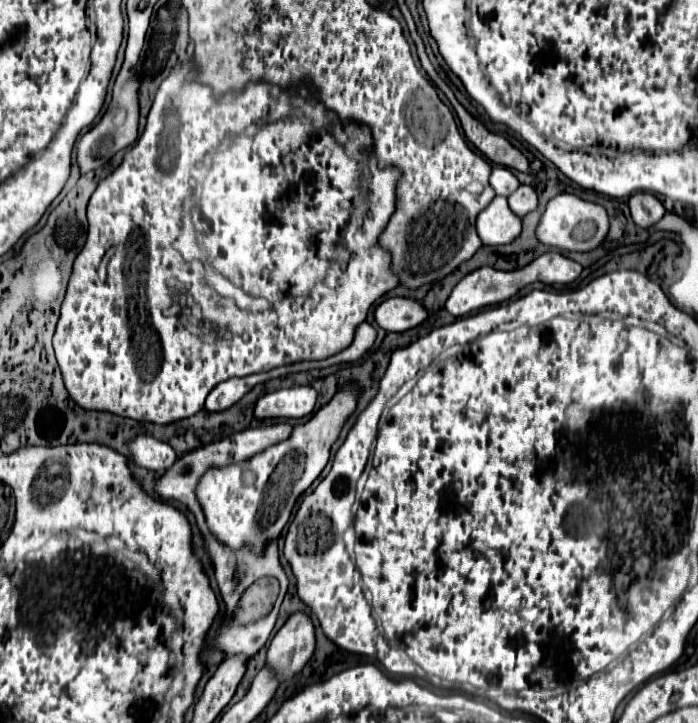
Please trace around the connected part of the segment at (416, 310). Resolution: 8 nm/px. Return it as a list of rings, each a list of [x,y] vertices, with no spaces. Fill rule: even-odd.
[[[387,298],[375,310],[377,324],[387,332],[405,332],[427,320],[427,310],[413,298]]]

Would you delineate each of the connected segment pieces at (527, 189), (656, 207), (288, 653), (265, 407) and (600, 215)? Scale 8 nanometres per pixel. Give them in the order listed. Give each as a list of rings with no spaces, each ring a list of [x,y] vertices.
[[[519,186],[507,200],[509,200],[509,208],[519,218],[523,218],[525,214],[537,210],[537,206],[539,206],[539,196],[537,196],[533,186]]]
[[[633,194],[629,198],[629,210],[633,222],[641,228],[649,228],[665,216],[663,204],[653,194]]]
[[[295,612],[271,640],[267,662],[275,668],[281,680],[289,680],[307,664],[307,660],[313,656],[313,650],[313,622],[305,612]]]
[[[293,386],[283,388],[271,394],[265,394],[255,404],[255,418],[303,418],[313,412],[317,402],[317,392],[311,386]]]
[[[559,194],[549,200],[545,214],[537,226],[537,238],[553,248],[575,250],[575,252],[591,252],[595,250],[609,232],[609,216],[607,210],[599,204],[581,200],[575,194]]]

